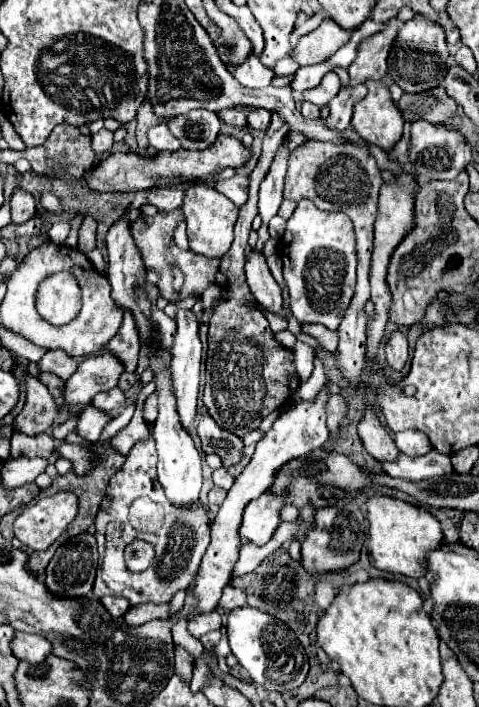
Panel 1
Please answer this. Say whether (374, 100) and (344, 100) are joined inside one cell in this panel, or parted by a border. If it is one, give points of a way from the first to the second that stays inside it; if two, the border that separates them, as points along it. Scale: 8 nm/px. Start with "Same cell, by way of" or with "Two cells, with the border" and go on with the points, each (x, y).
Two cells, with the border (351, 127), (353, 107), (358, 100), (364, 99), (364, 96), (368, 93), (367, 86), (364, 86), (364, 83)

